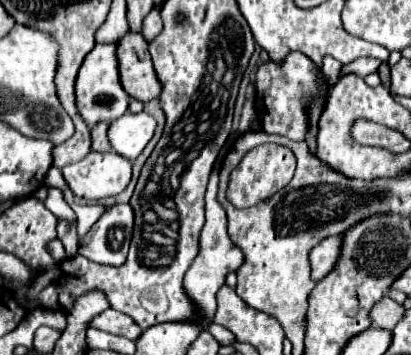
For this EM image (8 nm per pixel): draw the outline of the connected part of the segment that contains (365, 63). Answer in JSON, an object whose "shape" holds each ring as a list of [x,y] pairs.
{"shape":[[[356,59],[356,61],[342,67],[342,75],[356,73],[356,75],[366,77],[368,73],[376,73],[380,65],[382,65],[382,61],[378,61],[378,59]]]}

